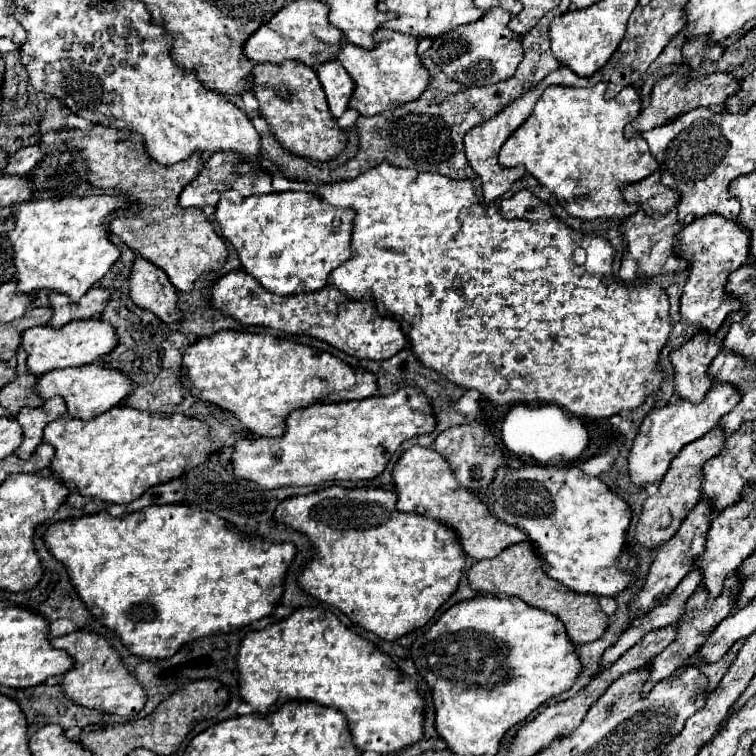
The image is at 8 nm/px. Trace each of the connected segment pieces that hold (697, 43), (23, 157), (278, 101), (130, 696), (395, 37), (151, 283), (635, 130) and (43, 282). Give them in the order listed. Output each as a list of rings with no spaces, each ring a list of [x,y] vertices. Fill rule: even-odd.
[[[704,36],[686,40],[686,44],[682,46],[684,62],[694,70],[704,62],[716,62],[722,54],[724,54],[724,48],[720,44],[708,44],[708,38]]]
[[[40,144],[26,146],[26,148],[22,148],[22,150],[18,150],[16,154],[10,156],[4,174],[20,174],[20,176],[26,176],[26,174],[30,174],[30,172],[36,170],[36,166],[44,160],[44,156],[46,156],[46,152],[42,150]]]
[[[286,60],[280,66],[276,64],[258,64],[254,68],[254,96],[260,104],[260,114],[268,122],[274,138],[292,154],[328,162],[340,156],[348,144],[346,130],[336,126],[334,116],[328,110],[324,90],[320,86],[316,70],[310,66]]]
[[[80,630],[60,638],[52,638],[52,646],[66,650],[76,662],[76,666],[64,674],[62,682],[62,688],[72,702],[106,714],[120,714],[120,716],[134,716],[144,708],[148,696],[142,684],[126,670],[118,650],[112,648],[112,644],[102,634]]]
[[[380,28],[376,32],[376,48],[372,50],[364,50],[360,46],[344,42],[336,58],[342,62],[342,66],[348,70],[348,74],[356,82],[350,108],[358,110],[362,116],[376,116],[384,110],[392,110],[412,100],[418,100],[432,82],[430,72],[426,70],[420,56],[416,54],[418,42],[420,40],[416,40],[414,36],[390,32],[386,28]]]
[[[136,258],[130,272],[130,298],[140,308],[152,310],[166,324],[182,320],[176,288],[158,266],[146,262],[144,258]]]
[[[714,72],[700,78],[688,78],[682,74],[664,76],[654,84],[650,94],[650,104],[640,112],[640,116],[632,124],[626,126],[626,138],[630,138],[632,134],[642,134],[646,130],[664,126],[666,122],[672,122],[680,114],[686,114],[698,106],[706,106],[706,108],[712,108],[714,112],[722,112],[726,106],[726,98],[738,92],[738,86],[740,86],[740,80],[736,80],[732,74],[726,74],[726,72]]]
[[[74,196],[74,198],[48,198],[30,200],[14,206],[14,230],[8,236],[16,250],[18,290],[24,294],[48,288],[68,294],[72,302],[80,300],[120,258],[120,248],[108,238],[108,218],[128,206],[122,196]]]

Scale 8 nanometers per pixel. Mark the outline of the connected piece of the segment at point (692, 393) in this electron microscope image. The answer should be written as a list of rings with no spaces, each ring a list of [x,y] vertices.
[[[740,310],[740,312],[734,312],[734,314],[730,314],[728,318],[726,318],[726,322],[718,328],[718,332],[714,332],[714,334],[710,334],[710,332],[698,332],[692,340],[688,340],[682,348],[678,348],[678,350],[674,350],[672,354],[670,354],[670,360],[672,360],[672,364],[674,364],[674,372],[676,372],[676,394],[680,396],[680,398],[688,398],[690,402],[694,402],[694,404],[698,404],[698,402],[702,402],[704,400],[704,396],[706,396],[706,392],[710,390],[710,386],[712,386],[712,382],[714,382],[714,378],[712,376],[708,376],[708,366],[710,366],[710,362],[714,360],[714,356],[722,350],[722,342],[724,342],[724,338],[726,338],[726,334],[728,334],[728,330],[730,330],[730,326],[734,324],[734,322],[740,322],[744,318],[744,312]]]

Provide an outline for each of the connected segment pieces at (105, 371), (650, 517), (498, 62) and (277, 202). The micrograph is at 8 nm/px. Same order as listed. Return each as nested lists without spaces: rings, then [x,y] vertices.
[[[88,364],[80,368],[58,368],[40,376],[36,392],[40,392],[44,400],[52,396],[62,396],[66,400],[70,416],[80,420],[90,420],[122,404],[134,392],[134,386],[132,386],[132,378],[120,370],[110,370],[108,366],[102,366],[102,364]]]
[[[716,426],[704,438],[688,444],[678,454],[678,458],[672,462],[666,476],[662,478],[658,492],[652,494],[650,498],[646,498],[646,502],[644,502],[642,516],[640,516],[640,522],[636,526],[636,538],[642,546],[658,548],[658,546],[666,544],[678,532],[678,528],[684,522],[684,518],[688,516],[688,512],[698,504],[698,500],[702,496],[702,492],[700,492],[700,488],[702,488],[702,480],[700,480],[702,468],[710,458],[718,456],[724,450],[724,440],[726,440],[724,430],[720,426]]]
[[[490,10],[484,18],[472,24],[456,26],[440,38],[434,38],[434,44],[428,50],[428,54],[452,80],[464,86],[488,86],[510,78],[524,58],[520,36],[516,36],[508,28],[510,20],[512,14],[508,10]]]
[[[230,190],[216,206],[216,220],[220,224],[226,242],[230,242],[236,248],[242,268],[274,294],[298,294],[298,292],[322,290],[324,286],[330,284],[330,272],[352,256],[350,240],[352,240],[354,210],[326,206],[312,192],[290,190],[290,192],[252,194],[244,198],[240,192]]]

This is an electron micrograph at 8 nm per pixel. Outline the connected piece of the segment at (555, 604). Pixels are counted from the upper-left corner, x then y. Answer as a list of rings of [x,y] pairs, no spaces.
[[[522,542],[516,546],[510,546],[500,556],[490,560],[480,560],[474,564],[468,572],[470,586],[480,594],[494,594],[494,596],[520,596],[526,604],[534,608],[548,610],[562,618],[566,632],[574,644],[594,642],[602,638],[602,634],[608,628],[608,616],[602,612],[598,598],[592,594],[576,594],[570,592],[566,586],[562,586],[558,580],[550,578],[542,570],[542,560],[532,546],[532,542]]]

